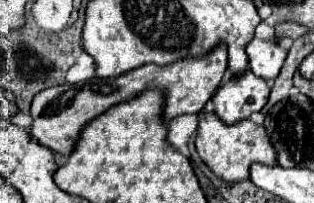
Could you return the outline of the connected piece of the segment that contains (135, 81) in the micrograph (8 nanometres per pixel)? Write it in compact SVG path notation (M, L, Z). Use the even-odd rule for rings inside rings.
M220 42L218 46L214 46L214 50L210 50L204 56L198 56L198 58L182 58L168 66L146 64L142 68L136 68L136 70L126 72L116 78L92 78L92 80L86 80L86 82L80 82L74 86L62 84L62 86L48 88L32 100L30 136L32 136L32 140L50 148L52 152L70 154L74 150L74 144L76 144L82 128L86 126L86 122L100 116L110 106L126 102L148 88L162 88L166 94L164 122L170 122L172 118L176 118L180 114L198 114L204 108L204 104L214 96L226 68L228 68L226 44Z

